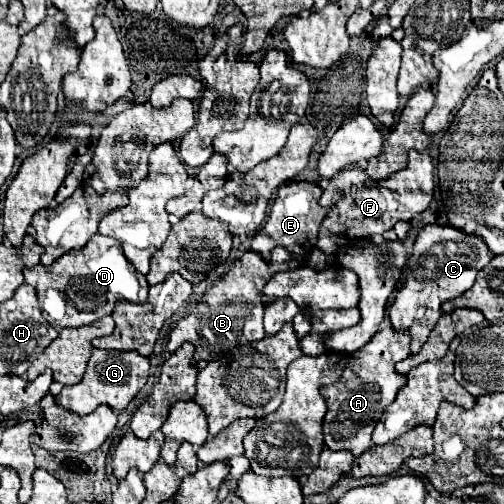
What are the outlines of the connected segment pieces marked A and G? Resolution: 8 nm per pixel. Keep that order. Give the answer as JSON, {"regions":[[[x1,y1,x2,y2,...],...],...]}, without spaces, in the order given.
{"regions":[[[393,328,379,330,357,354,351,354,341,380,321,388,329,406,323,420,323,442,329,450,349,450,353,456,361,456,373,446,371,432,381,418,381,410,393,402,399,388,407,382,407,376,395,372,395,364,411,354,409,342,411,338,405,332,399,334]],[[95,348,87,362,83,380,75,386,65,386,63,392,55,398,55,402,79,416,87,416,101,404,107,404,115,412,121,412,135,398,135,394,145,386,147,376,149,376,149,358,137,352,117,352,117,350]]]}

